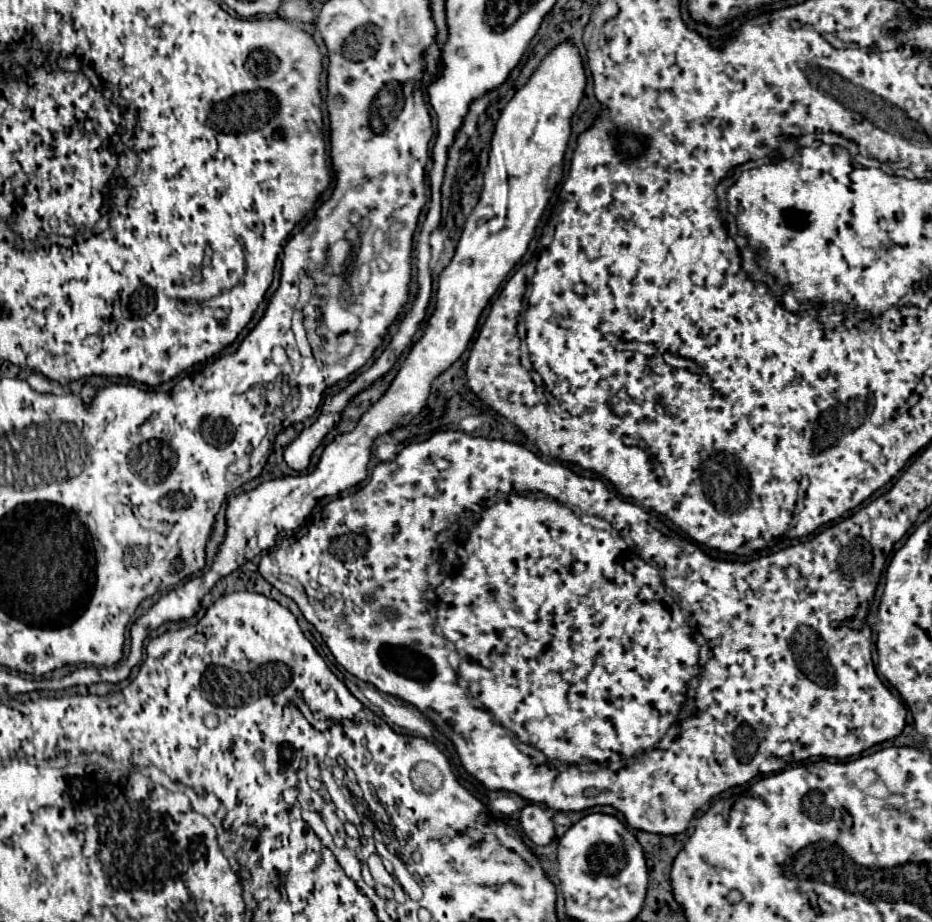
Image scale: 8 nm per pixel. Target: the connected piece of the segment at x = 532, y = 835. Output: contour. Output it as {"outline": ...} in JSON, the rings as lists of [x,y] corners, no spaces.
{"outline":[[[526,804],[520,814],[520,826],[524,834],[538,846],[546,846],[554,838],[554,824],[544,808],[538,804]]]}

